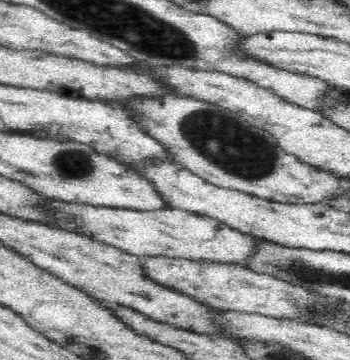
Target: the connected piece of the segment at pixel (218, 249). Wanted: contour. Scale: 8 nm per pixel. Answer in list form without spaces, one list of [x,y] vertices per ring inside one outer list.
[[[38,198],[42,212],[49,216],[48,225],[79,234],[109,245],[139,258],[157,255],[191,260],[239,263],[248,257],[259,239],[233,230],[223,222],[189,211],[161,207],[155,210],[135,210],[112,206],[93,206],[80,202]]]

